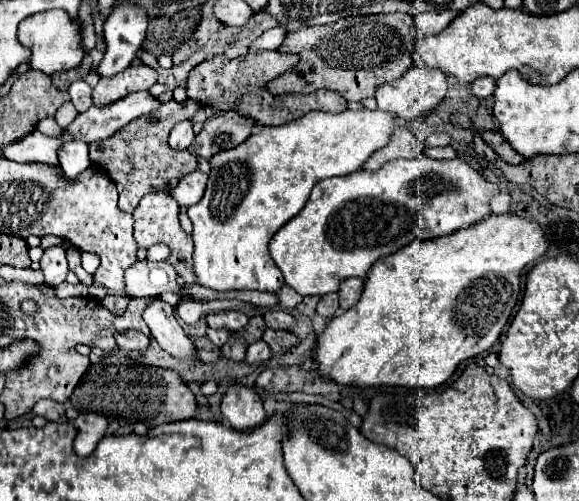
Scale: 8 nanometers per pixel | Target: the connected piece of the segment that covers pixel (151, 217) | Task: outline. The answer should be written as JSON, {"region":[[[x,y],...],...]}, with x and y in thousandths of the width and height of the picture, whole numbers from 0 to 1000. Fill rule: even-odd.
{"region":[[[283,381],[256,385],[238,405],[228,433],[231,433],[231,477],[235,477],[238,493],[263,493],[269,485],[290,489],[294,509],[290,509],[287,525],[294,525],[304,537],[304,545],[318,569],[325,569],[325,573],[339,569],[335,565],[335,537],[332,537],[332,473],[325,465],[318,465],[307,445],[307,405],[301,397],[294,397],[294,389]]]}

